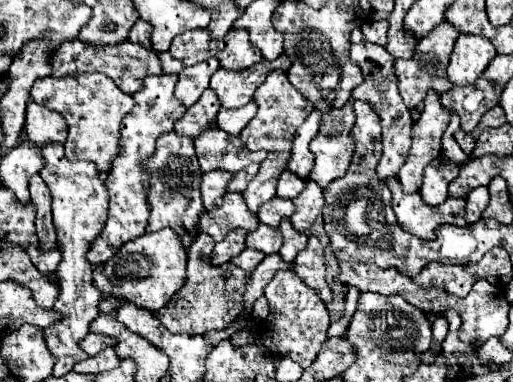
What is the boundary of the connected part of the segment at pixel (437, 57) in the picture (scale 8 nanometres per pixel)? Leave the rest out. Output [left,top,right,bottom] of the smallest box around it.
[395,21,459,109]

